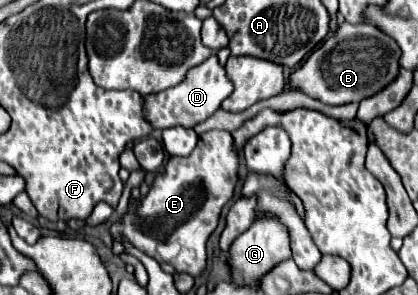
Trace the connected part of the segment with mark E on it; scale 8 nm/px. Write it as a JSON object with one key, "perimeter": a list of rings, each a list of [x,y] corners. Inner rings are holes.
{"perimeter":[[[228,131],[202,133],[188,157],[170,157],[166,161],[148,195],[138,199],[140,207],[136,211],[126,209],[124,217],[108,227],[112,241],[128,241],[158,263],[170,263],[178,273],[198,277],[206,267],[206,241],[218,225],[222,207],[234,193],[236,169],[238,153],[232,149],[232,135]]]}

